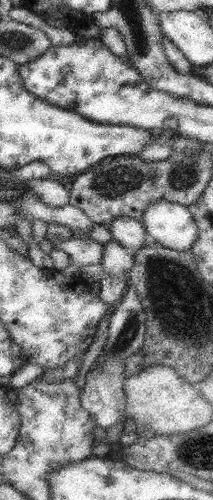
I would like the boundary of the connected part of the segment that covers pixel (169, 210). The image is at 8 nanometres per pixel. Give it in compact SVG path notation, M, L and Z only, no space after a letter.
M152 203L144 209L140 221L144 223L146 237L166 249L188 251L196 239L196 221L184 205Z

